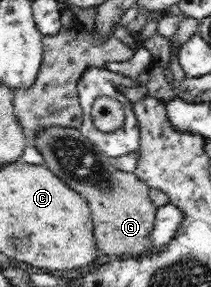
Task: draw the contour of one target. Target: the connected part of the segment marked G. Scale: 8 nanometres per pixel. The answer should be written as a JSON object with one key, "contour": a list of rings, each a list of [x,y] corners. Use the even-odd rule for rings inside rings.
{"contour":[[[43,128],[37,132],[34,147],[43,155],[44,166],[58,176],[69,188],[78,192],[89,205],[95,229],[95,242],[98,254],[105,259],[110,256],[139,257],[150,254],[152,246],[151,230],[155,226],[157,207],[149,199],[149,187],[134,174],[134,172],[122,172],[115,168],[112,159],[99,153],[87,139],[82,136],[79,129],[75,128]]]}

